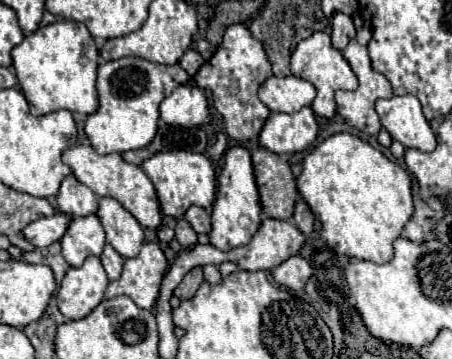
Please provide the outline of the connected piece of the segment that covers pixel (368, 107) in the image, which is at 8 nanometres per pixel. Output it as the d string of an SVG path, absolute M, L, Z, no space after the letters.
M355 38L349 42L349 46L343 50L343 56L345 60L349 62L349 66L353 68L357 80L359 80L359 88L353 90L353 92L345 92L345 90L339 90L335 94L335 102L337 102L337 112L345 118L347 124L351 124L353 128L369 134L369 136L377 136L379 130L381 130L381 122L379 122L379 116L375 112L375 100L379 98L391 98L393 96L393 88L389 84L389 80L375 72L373 66L371 66L371 58L369 58L369 52L367 52L367 46L361 46Z

